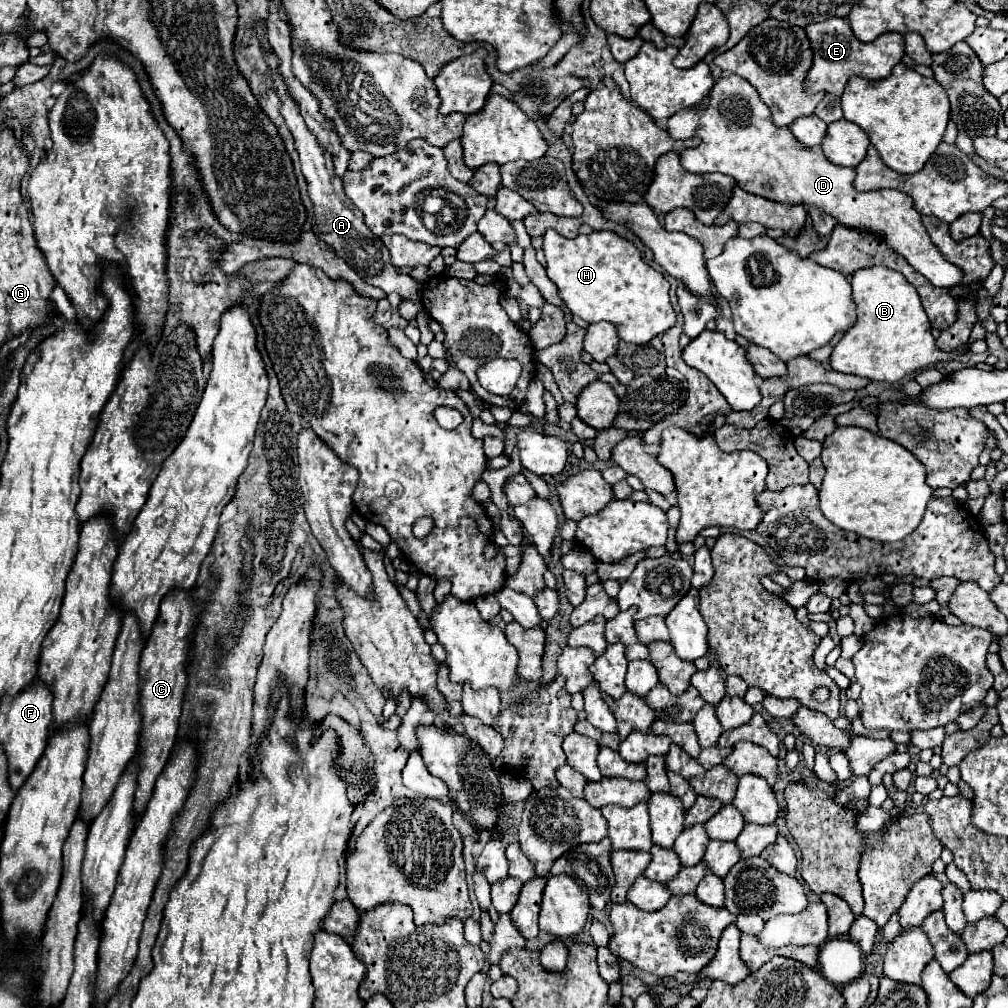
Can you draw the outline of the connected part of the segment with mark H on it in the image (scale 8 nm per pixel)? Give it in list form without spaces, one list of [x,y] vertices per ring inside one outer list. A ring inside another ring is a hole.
[[[546,230],[544,254],[548,278],[556,284],[564,306],[574,316],[590,324],[606,320],[616,326],[620,340],[632,344],[646,344],[674,326],[676,314],[668,296],[668,280],[648,266],[638,248],[622,236],[592,232],[566,240],[556,230]]]

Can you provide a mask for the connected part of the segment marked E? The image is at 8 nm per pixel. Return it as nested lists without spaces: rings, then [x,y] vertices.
[[[828,18],[824,22],[814,22],[804,28],[812,46],[812,66],[804,80],[804,90],[808,94],[816,94],[820,90],[840,96],[850,76],[860,76],[866,80],[882,80],[888,78],[892,68],[904,56],[904,38],[896,32],[886,32],[878,36],[874,42],[862,44],[852,34],[846,18]]]

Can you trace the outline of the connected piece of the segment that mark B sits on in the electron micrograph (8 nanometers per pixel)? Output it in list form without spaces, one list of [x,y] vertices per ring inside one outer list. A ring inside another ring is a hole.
[[[872,266],[852,274],[852,298],[856,304],[856,322],[844,332],[834,346],[830,366],[836,372],[864,376],[872,382],[898,382],[900,378],[934,366],[936,362],[960,356],[968,346],[956,352],[940,352],[936,348],[928,316],[914,286],[900,274],[886,266]]]

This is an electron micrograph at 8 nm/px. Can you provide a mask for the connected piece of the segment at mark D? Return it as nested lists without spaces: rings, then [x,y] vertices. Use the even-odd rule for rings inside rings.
[[[728,74],[726,78],[722,76],[712,94],[710,94],[710,104],[704,110],[680,110],[674,116],[668,118],[668,134],[672,138],[694,138],[698,136],[702,142],[696,148],[688,148],[680,154],[680,164],[694,174],[704,174],[704,172],[722,172],[730,178],[736,180],[736,184],[756,196],[774,200],[774,202],[782,202],[782,204],[804,204],[804,206],[816,206],[824,212],[828,212],[830,216],[834,216],[842,226],[848,228],[858,228],[858,230],[868,230],[868,232],[876,232],[882,238],[886,238],[886,244],[896,250],[898,254],[902,254],[908,264],[920,272],[924,278],[928,278],[934,286],[938,288],[952,288],[962,280],[962,270],[954,264],[950,264],[932,244],[920,214],[914,210],[912,206],[912,198],[900,190],[874,190],[874,192],[856,192],[852,188],[854,176],[856,172],[852,168],[840,168],[834,166],[832,162],[826,160],[826,156],[822,154],[820,146],[804,146],[800,144],[794,134],[784,126],[778,128],[772,122],[772,114],[770,108],[760,100],[758,92],[754,90],[754,86],[750,86],[750,82],[746,82],[744,78],[738,78],[736,74]]]

